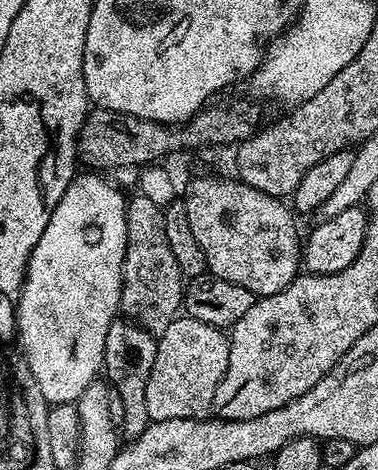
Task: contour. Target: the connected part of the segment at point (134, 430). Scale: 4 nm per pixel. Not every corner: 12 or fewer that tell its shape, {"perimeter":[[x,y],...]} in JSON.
{"perimeter":[[116,320],[104,344],[104,374],[120,394],[123,439],[151,424],[148,376],[158,340]]}

